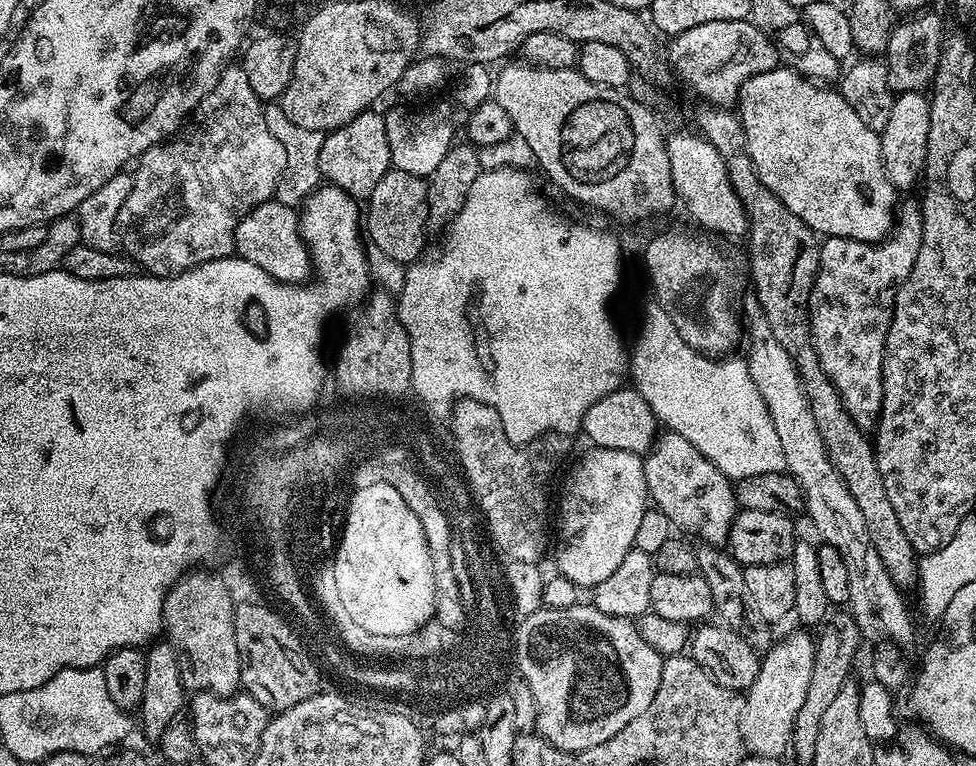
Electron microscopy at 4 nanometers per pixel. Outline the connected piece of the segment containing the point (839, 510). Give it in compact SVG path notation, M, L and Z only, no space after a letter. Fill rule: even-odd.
M748 290L744 296L742 324L746 329L746 344L748 340L746 363L750 378L754 378L754 386L758 386L758 394L762 394L762 402L766 402L766 410L774 422L774 430L778 430L778 442L782 442L782 454L786 454L786 471L802 490L804 512L812 519L821 536L819 539L834 546L834 550L842 554L842 562L846 562L850 581L847 607L854 622L858 622L861 637L871 642L905 642L912 636L912 616L904 605L904 596L900 593L903 591L892 581L886 566L882 566L882 558L878 558L878 550L874 550L874 542L870 542L862 510L858 510L858 502L854 502L850 490L846 490L846 482L830 462L822 434L818 434L818 422L814 422L804 393L804 383L790 354L786 354L778 338L770 334L770 322L766 322L755 291Z

